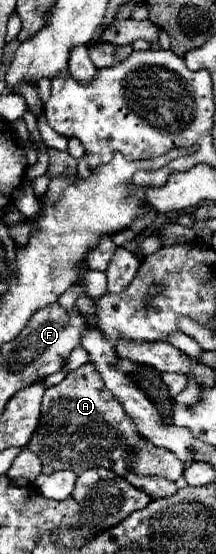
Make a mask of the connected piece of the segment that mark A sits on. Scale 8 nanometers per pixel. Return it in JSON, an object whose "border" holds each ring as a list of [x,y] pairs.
{"border":[[[82,365],[76,371],[70,371],[62,383],[48,387],[44,397],[42,397],[42,417],[40,417],[40,425],[36,429],[36,433],[32,435],[28,449],[32,449],[44,465],[54,465],[56,469],[70,469],[76,475],[80,475],[86,469],[92,467],[112,467],[112,457],[126,457],[128,455],[128,447],[120,447],[118,443],[132,443],[132,447],[136,449],[136,459],[134,459],[134,469],[136,475],[140,476],[160,476],[176,481],[182,473],[184,473],[184,463],[168,449],[160,449],[154,447],[148,439],[142,439],[142,435],[136,431],[136,427],[132,427],[132,421],[124,415],[124,409],[120,407],[120,401],[112,395],[112,391],[108,391],[104,387],[104,381],[100,379],[100,373],[90,365]]]}

